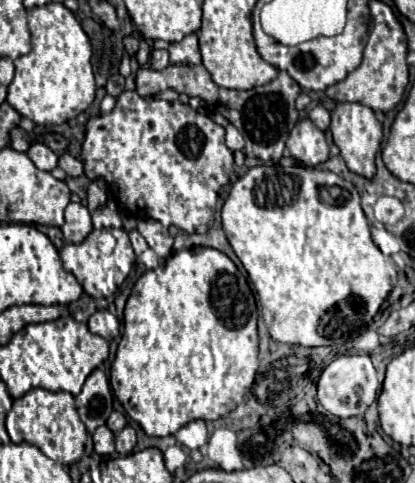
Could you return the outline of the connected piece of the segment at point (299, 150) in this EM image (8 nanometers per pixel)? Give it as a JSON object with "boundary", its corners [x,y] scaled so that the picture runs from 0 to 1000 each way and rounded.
{"boundary":[[[742,244],[723,248],[704,265],[689,290],[689,306],[713,331],[723,331],[737,344],[761,344],[790,331],[790,298],[781,273],[766,269]]]}

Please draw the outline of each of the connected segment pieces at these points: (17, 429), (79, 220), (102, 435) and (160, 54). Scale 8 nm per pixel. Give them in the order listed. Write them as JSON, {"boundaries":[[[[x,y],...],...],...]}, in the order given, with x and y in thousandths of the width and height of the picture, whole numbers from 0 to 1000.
{"boundaries":[[[[82,803],[53,824],[34,828],[14,861],[12,884],[31,917],[67,915],[92,923],[116,948],[140,961],[178,961],[202,940],[202,915],[212,892],[188,865],[178,820],[164,812],[120,812],[106,803]]],[[[169,418],[159,427],[154,451],[159,451],[159,464],[149,468],[149,484],[164,505],[193,505],[222,480],[222,455],[207,427]]],[[[260,882],[231,886],[222,911],[227,911],[227,932],[236,940],[275,940],[275,899]]],[[[366,104],[361,124],[357,124],[366,145],[395,145],[410,128],[405,128],[405,108],[400,104]]]]}

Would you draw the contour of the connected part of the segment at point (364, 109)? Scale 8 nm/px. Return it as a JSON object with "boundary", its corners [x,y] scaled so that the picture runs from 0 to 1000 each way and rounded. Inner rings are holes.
{"boundary":[[[858,211],[810,215],[810,224],[800,228],[795,273],[805,282],[805,298],[819,306],[819,323],[829,327],[839,352],[892,373],[906,360],[901,327],[906,327],[906,315],[911,315],[916,294],[920,294],[920,261],[906,248],[901,232],[887,219],[858,215]]]}

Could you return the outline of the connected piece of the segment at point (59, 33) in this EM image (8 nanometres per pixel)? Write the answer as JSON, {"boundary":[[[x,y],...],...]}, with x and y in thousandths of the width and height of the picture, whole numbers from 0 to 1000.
{"boundary":[[[106,8],[96,17],[77,17],[67,25],[67,54],[77,66],[77,104],[34,128],[39,149],[34,149],[34,166],[19,178],[14,211],[29,224],[39,224],[48,240],[72,244],[82,257],[140,261],[169,244],[183,244],[227,207],[231,178],[227,178],[227,153],[222,153],[222,133],[217,133],[222,95],[193,46],[154,8]]]}

